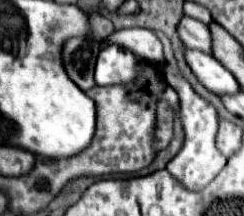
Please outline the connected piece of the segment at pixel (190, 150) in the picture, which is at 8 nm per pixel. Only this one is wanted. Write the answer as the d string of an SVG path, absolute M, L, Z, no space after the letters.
M165 66L164 76L168 85L173 89L177 89L177 93L179 93L179 99L181 99L181 123L183 123L183 129L185 129L183 149L167 163L167 171L185 189L199 191L207 183L211 183L227 163L227 159L221 155L221 151L215 145L215 133L217 133L217 127L219 127L219 119L217 119L215 109L191 89L191 85L185 81L185 77L179 71Z

